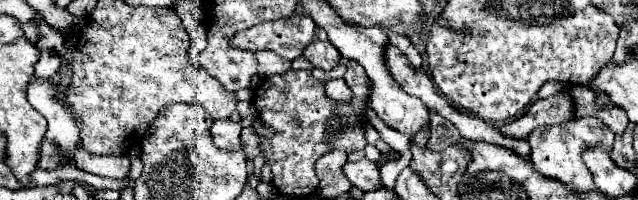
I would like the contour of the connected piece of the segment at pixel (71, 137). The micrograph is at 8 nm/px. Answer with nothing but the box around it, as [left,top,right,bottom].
[28,77,80,163]

